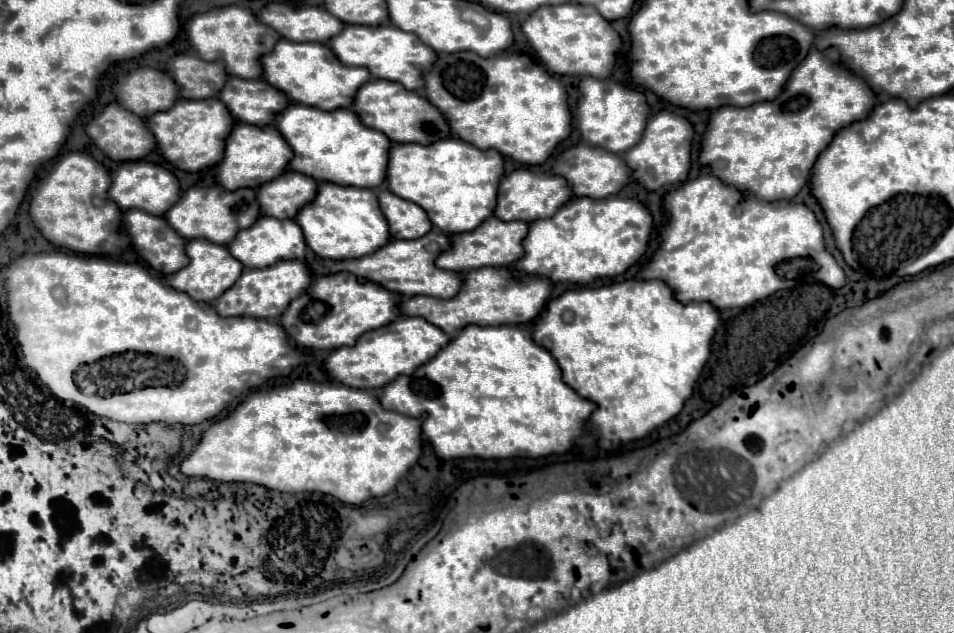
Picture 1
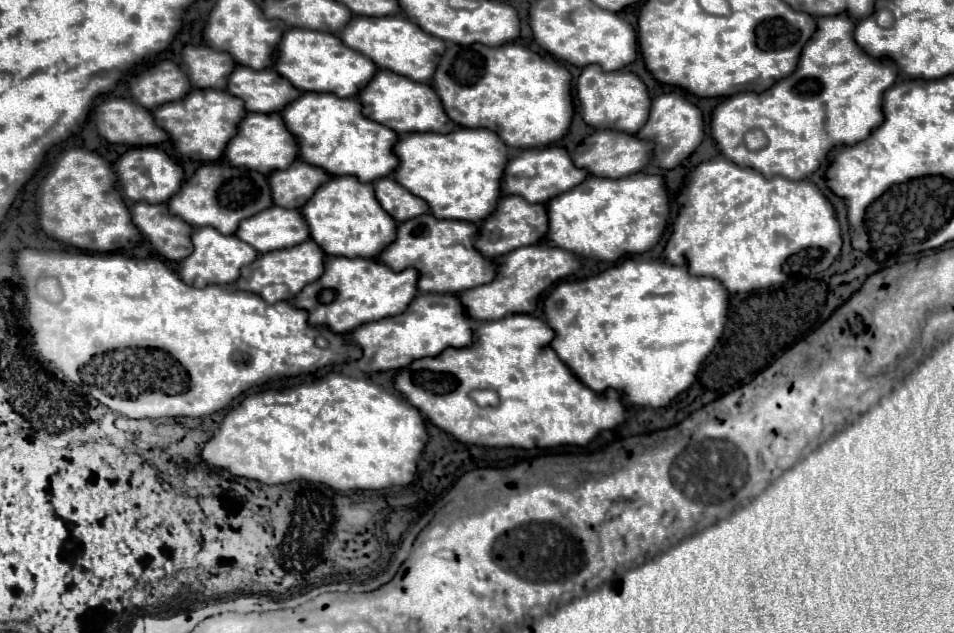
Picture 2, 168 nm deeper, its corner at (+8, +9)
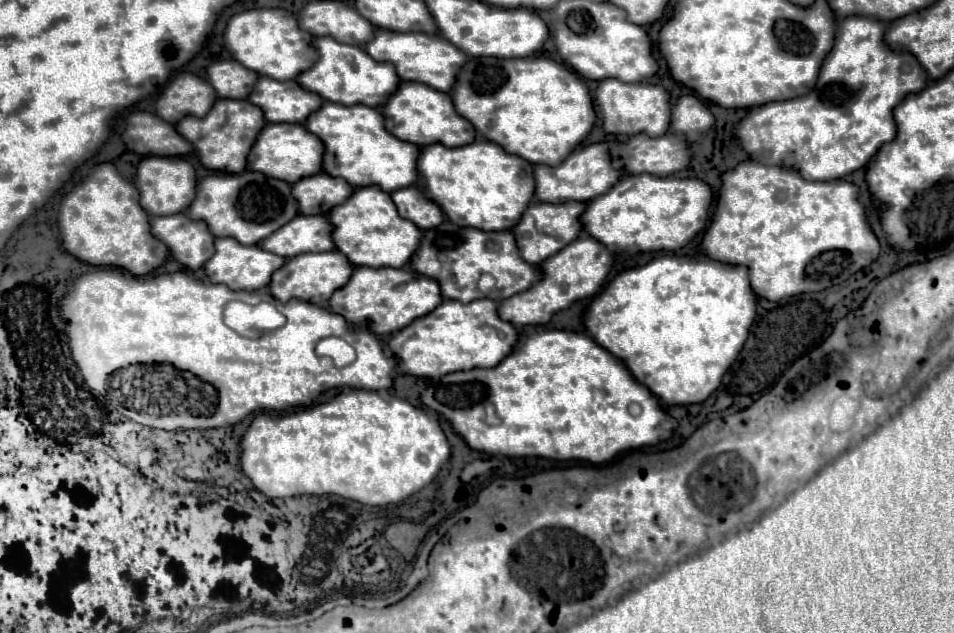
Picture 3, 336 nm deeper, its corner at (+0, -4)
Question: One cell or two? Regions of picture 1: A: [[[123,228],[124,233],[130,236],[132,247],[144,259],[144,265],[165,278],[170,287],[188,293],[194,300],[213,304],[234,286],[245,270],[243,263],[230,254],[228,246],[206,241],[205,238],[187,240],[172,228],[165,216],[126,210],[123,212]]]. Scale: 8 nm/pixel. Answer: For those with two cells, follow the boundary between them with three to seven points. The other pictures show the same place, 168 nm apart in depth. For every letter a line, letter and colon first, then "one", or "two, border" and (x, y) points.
A: two, border (187, 240), (185, 251), (189, 260), (184, 266), (165, 278)

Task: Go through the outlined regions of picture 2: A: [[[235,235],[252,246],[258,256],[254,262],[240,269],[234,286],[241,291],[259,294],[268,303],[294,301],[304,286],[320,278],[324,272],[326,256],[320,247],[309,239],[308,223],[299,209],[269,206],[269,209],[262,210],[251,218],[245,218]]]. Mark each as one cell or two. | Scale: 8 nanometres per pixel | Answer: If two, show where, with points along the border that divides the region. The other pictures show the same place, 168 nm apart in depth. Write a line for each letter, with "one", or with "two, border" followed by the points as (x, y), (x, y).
A: two, border (309, 239), (301, 241), (296, 245), (273, 249), (258, 255)

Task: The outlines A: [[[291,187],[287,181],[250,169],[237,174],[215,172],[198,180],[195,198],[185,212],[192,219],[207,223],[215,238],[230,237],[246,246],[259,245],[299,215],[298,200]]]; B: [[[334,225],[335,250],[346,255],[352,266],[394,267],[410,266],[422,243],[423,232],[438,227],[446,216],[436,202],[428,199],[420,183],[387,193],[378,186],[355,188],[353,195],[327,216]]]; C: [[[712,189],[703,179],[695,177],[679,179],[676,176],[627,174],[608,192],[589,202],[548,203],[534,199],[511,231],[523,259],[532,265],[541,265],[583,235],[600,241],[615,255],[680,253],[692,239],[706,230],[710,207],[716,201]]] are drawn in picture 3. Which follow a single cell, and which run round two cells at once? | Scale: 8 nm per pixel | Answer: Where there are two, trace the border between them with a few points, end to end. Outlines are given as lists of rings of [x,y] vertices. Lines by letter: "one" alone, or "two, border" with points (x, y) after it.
A: one
B: two, border (391, 194), (390, 198), (397, 212), (424, 230)
C: two, border (587, 202), (580, 218), (584, 234)

